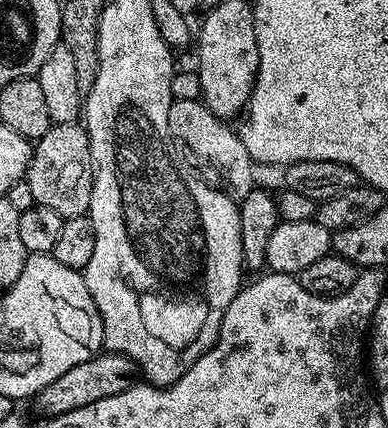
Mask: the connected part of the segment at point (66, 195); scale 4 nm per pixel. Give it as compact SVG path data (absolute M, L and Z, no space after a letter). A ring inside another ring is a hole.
M79 122L53 123L43 137L35 140L26 176L36 205L46 205L65 219L87 215L92 192L92 154L88 131Z

